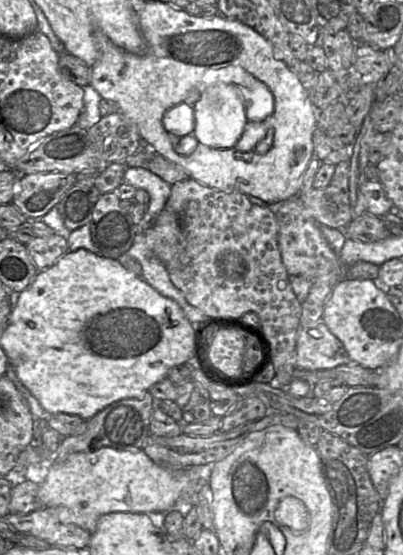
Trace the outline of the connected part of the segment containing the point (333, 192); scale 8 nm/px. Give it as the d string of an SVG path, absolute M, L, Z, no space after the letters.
M349 162L336 165L330 184L323 189L311 188L298 197L318 225L343 229L352 221L349 199Z

